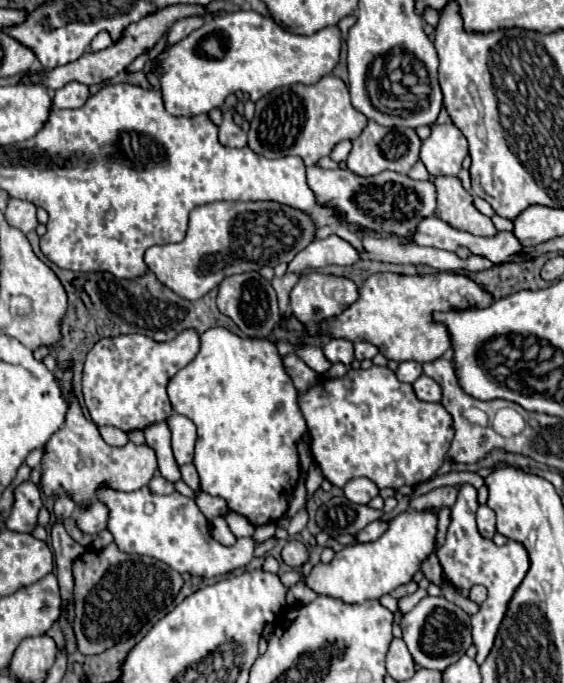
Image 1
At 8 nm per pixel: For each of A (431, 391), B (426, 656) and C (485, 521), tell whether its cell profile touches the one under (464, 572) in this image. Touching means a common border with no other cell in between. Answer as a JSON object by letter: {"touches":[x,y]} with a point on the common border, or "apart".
{"A":"apart","B":{"touches":[470,630]},"C":{"touches":[477,526]}}

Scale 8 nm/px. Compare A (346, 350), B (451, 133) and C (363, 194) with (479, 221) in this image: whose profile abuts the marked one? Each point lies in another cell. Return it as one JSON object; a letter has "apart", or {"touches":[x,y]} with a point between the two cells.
{"A":"apart","B":{"touches":[446,175]},"C":{"touches":[435,197]}}

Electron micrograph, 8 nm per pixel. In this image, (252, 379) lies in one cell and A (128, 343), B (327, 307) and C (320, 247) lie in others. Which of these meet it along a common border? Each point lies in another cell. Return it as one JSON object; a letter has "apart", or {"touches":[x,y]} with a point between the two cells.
{"A":{"touches":[178,371]},"B":"apart","C":"apart"}

